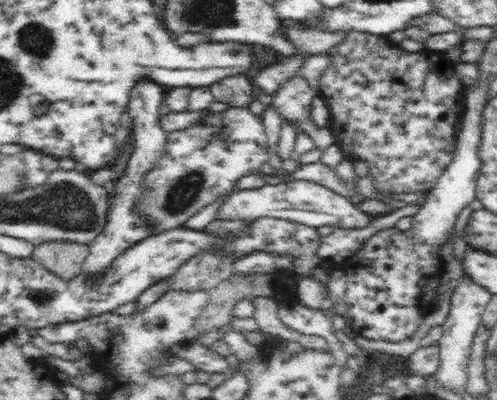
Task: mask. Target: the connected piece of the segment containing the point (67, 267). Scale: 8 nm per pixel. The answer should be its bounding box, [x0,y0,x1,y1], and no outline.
[32,240,88,280]

